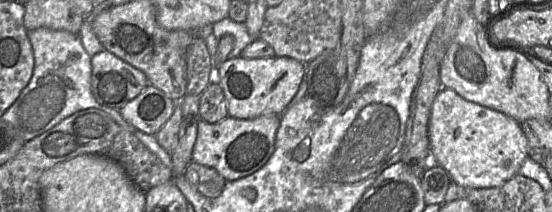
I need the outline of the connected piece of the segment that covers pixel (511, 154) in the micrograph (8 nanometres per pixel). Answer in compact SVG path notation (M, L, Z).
M442 88L433 100L428 122L431 163L443 167L451 181L468 188L499 187L518 174L528 157L521 123L497 110Z

